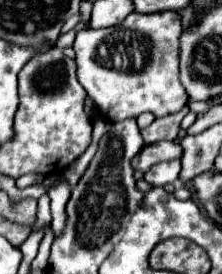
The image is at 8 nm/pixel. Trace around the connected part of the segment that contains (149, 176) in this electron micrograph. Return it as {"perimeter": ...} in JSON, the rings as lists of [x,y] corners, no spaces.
{"perimeter":[[[164,161],[152,167],[148,173],[144,173],[144,179],[154,187],[162,187],[166,183],[174,183],[180,175],[180,161]]]}

